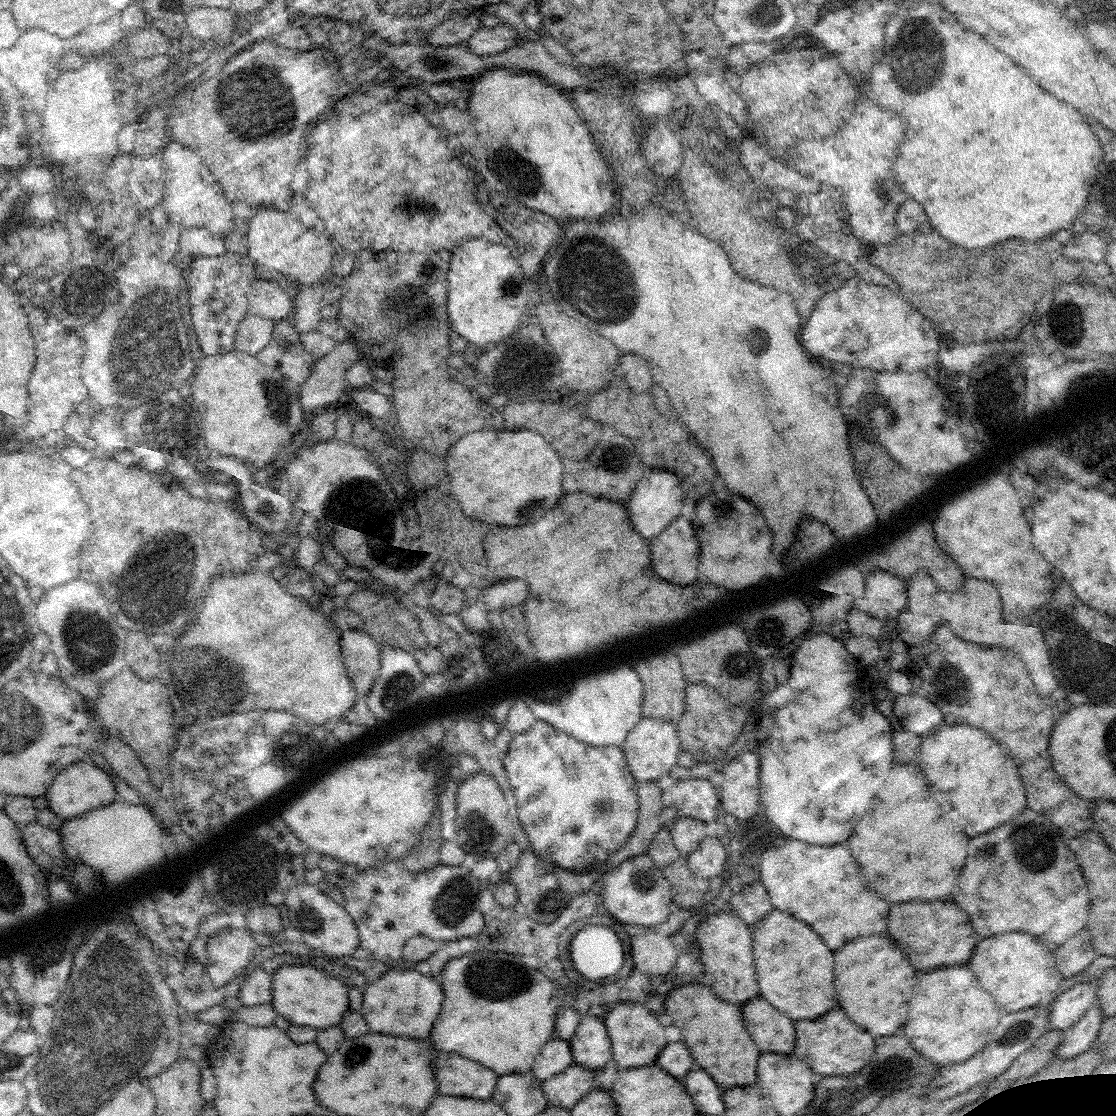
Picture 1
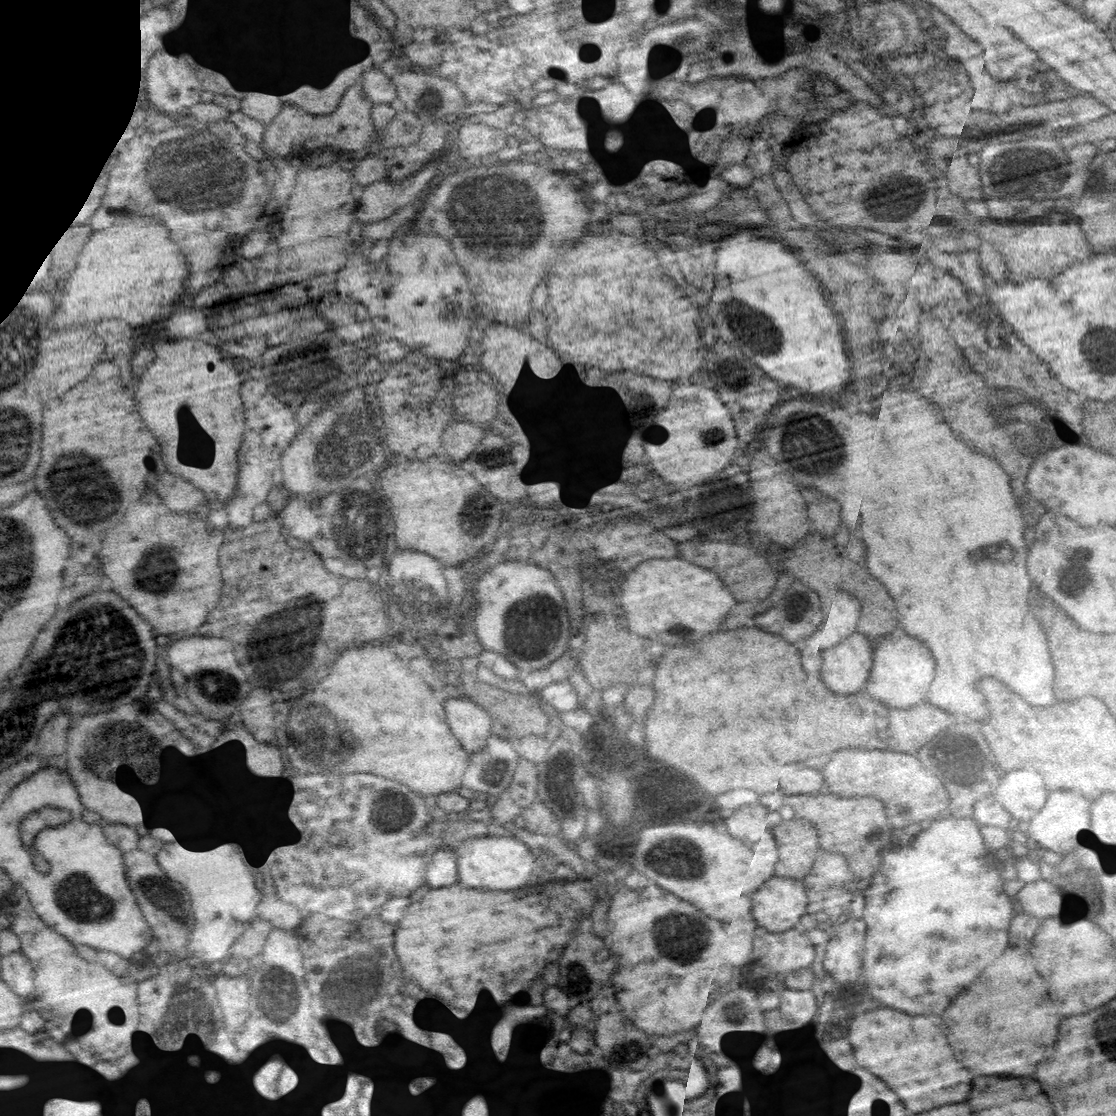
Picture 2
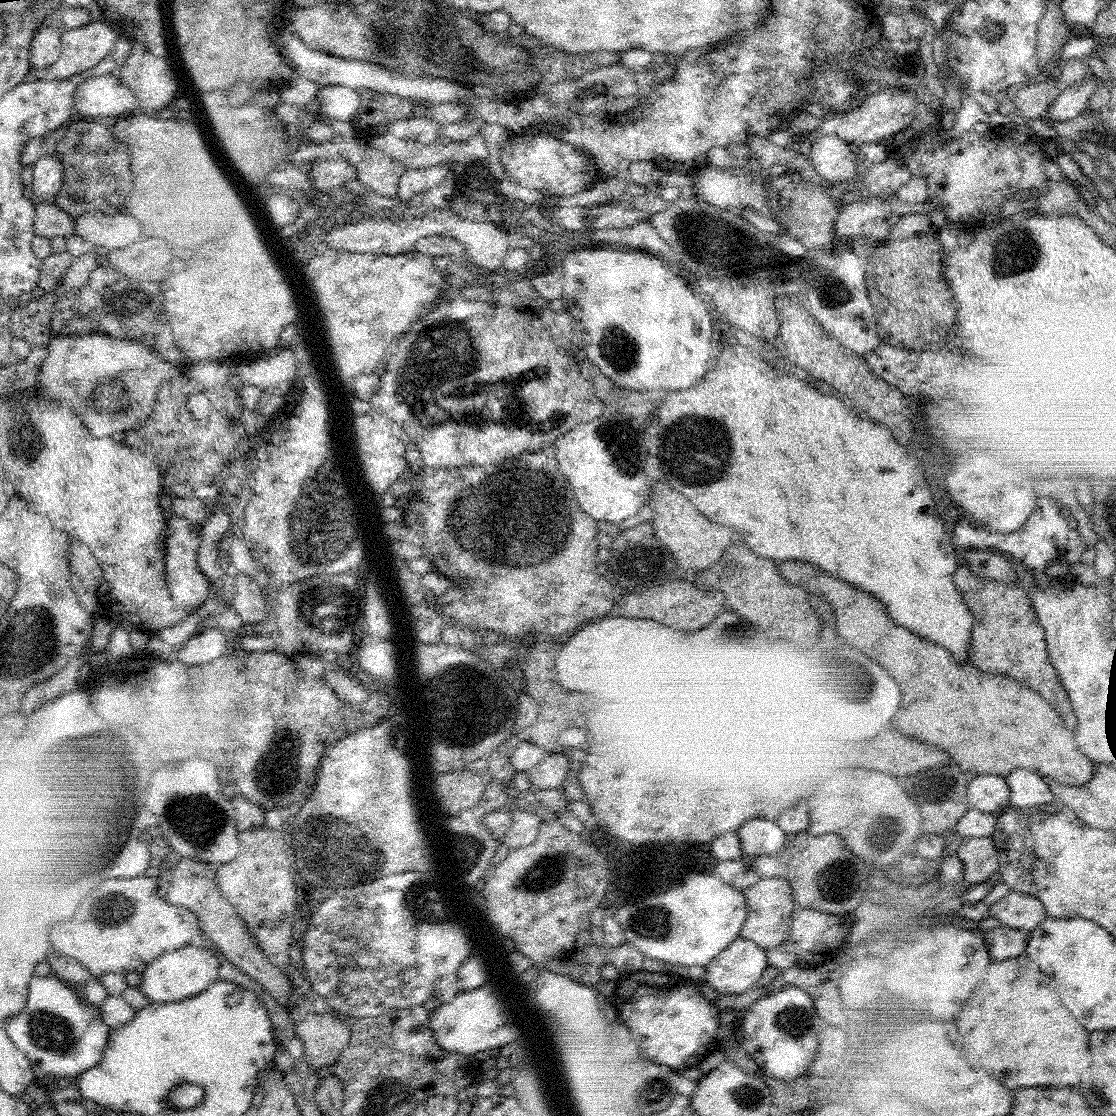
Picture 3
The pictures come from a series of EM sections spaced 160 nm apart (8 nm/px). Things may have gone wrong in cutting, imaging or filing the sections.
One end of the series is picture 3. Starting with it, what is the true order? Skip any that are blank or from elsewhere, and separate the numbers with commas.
3, 1, 2

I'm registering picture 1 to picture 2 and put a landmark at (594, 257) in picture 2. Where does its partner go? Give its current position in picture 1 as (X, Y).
(359, 131)

